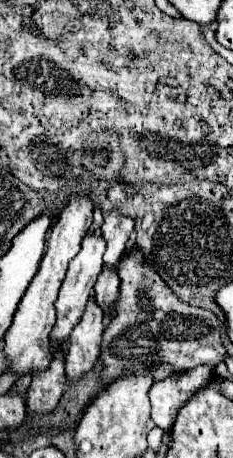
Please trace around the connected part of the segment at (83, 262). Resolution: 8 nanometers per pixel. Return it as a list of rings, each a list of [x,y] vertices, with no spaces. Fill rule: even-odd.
[[[85,235],[83,243],[81,243],[81,251],[69,263],[67,275],[63,279],[63,285],[59,289],[59,297],[57,297],[57,303],[55,303],[57,323],[55,323],[53,331],[51,331],[51,347],[53,349],[59,349],[59,347],[63,347],[67,343],[73,327],[81,319],[81,315],[85,311],[85,303],[91,297],[93,285],[97,281],[97,273],[101,271],[101,265],[103,265],[103,253],[105,253],[105,239],[103,237],[97,237],[97,235]]]

